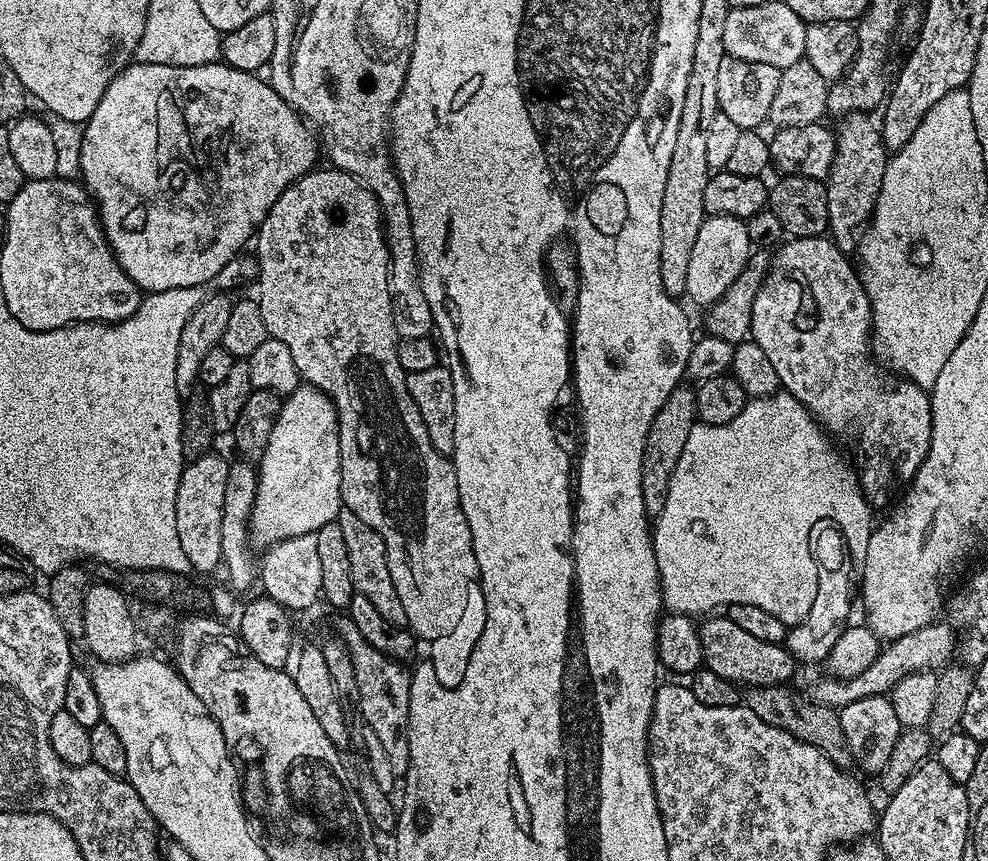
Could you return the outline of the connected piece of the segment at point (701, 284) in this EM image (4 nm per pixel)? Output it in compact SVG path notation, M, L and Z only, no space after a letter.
M705 215L698 238L694 242L694 251L690 253L690 267L686 273L686 296L696 304L711 306L730 290L734 278L742 274L754 245L748 237L748 225L733 216Z

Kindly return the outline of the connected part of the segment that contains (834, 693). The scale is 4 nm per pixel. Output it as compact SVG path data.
M932 621L925 627L911 631L894 641L889 641L878 653L878 656L870 664L867 670L848 679L835 676L825 676L808 690L809 699L817 704L824 704L830 708L840 709L850 702L856 702L860 698L887 695L902 678L916 672L939 671L949 663L951 656L958 652L958 632L951 623L940 624Z

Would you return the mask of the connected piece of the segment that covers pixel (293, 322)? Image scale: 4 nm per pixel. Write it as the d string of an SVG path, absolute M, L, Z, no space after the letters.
M320 166L308 173L301 180L295 180L280 195L278 202L270 206L266 218L260 223L254 237L254 255L260 274L260 296L258 303L262 310L262 322L266 322L266 330L271 339L283 342L294 357L294 366L300 372L301 381L322 390L334 402L338 430L340 431L340 503L349 508L370 530L378 530L386 542L386 558L390 566L390 578L394 578L394 590L398 590L398 598L402 598L402 606L406 609L408 627L421 641L428 643L427 659L432 661L436 681L444 688L459 688L466 678L466 666L470 666L470 654L476 648L478 638L484 632L486 610L481 606L480 571L474 558L470 526L466 522L466 514L462 514L462 502L458 498L458 478L449 457L434 450L434 442L430 442L430 434L426 434L426 422L422 422L422 414L418 414L418 406L414 406L414 398L410 398L408 378L404 367L398 362L398 337L396 323L392 313L392 277L388 258L388 242L384 235L384 213L380 211L380 203L375 194L360 183L355 176L341 172L339 168Z

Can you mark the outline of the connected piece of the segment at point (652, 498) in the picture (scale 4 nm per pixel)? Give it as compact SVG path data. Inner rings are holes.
M692 386L675 388L666 398L662 410L654 414L654 422L650 422L650 434L646 434L646 450L642 450L642 498L649 517L659 516L666 502L666 490L670 486L670 478L674 474L674 466L678 466L678 458L682 458L682 446L686 446L686 438L690 438L690 430L697 427L696 388Z

